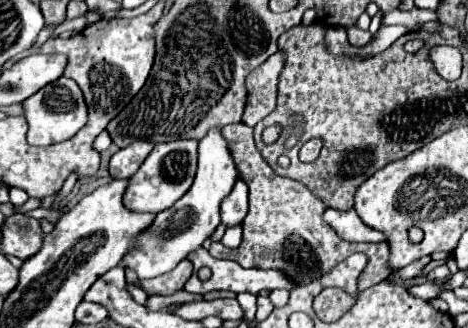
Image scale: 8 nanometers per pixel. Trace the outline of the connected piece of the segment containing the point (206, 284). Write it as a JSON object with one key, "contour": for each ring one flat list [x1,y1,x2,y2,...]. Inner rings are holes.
{"contour":[[203,247,199,251,193,251,187,259,193,261,195,273,185,283,185,291,205,295,207,291,213,291,213,289,229,289,229,291,235,291,235,293,247,291,247,293,259,295,259,291,263,291,263,289,273,291,273,289,279,289,279,287,283,287,283,289,293,289,295,287,283,273,279,273,275,269,267,269,267,271,243,269,237,261,211,257,209,251,203,249],[201,267,209,267,213,271,213,281,201,281,197,277,197,271]]}

